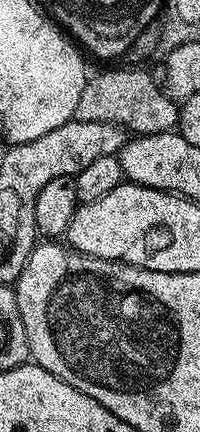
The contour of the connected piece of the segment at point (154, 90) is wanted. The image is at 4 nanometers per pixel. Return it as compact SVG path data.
M122 66L123 68L111 68L108 72L99 72L90 77L85 86L85 90L81 90L81 98L79 99L78 119L88 120L89 122L109 122L117 124L120 128L131 134L148 136L149 134L157 134L158 132L172 131L179 123L179 104L170 100L161 87L160 81L155 80L149 73L143 72L139 66Z

